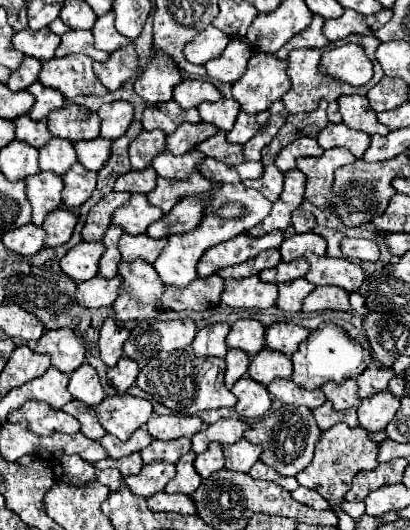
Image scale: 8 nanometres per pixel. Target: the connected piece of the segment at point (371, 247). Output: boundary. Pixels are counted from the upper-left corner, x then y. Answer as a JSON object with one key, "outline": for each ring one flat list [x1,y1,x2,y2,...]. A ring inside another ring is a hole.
{"outline":[[344,237,340,243,344,257,358,259,358,261,376,261,380,257,380,249,374,241,368,239,348,239]]}

